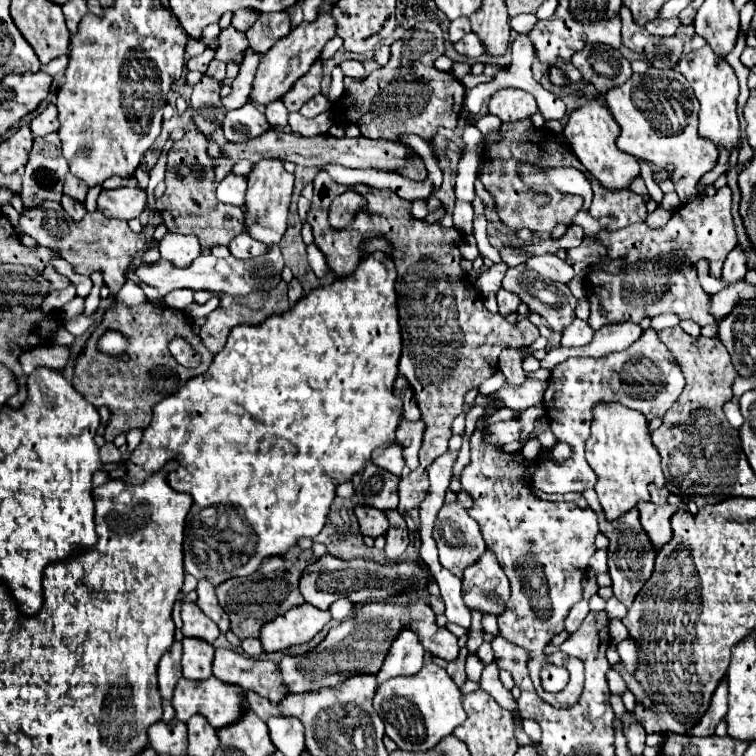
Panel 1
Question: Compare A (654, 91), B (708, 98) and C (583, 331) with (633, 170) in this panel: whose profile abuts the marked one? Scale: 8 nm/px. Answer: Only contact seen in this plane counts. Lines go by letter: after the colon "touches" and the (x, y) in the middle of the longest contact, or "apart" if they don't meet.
A: touches (619, 132)
B: apart
C: apart

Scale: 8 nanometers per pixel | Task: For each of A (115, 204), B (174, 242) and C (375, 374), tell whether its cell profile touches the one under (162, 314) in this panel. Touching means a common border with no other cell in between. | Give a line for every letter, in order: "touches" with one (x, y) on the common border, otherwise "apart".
A: apart
B: apart
C: touches (166, 397)

